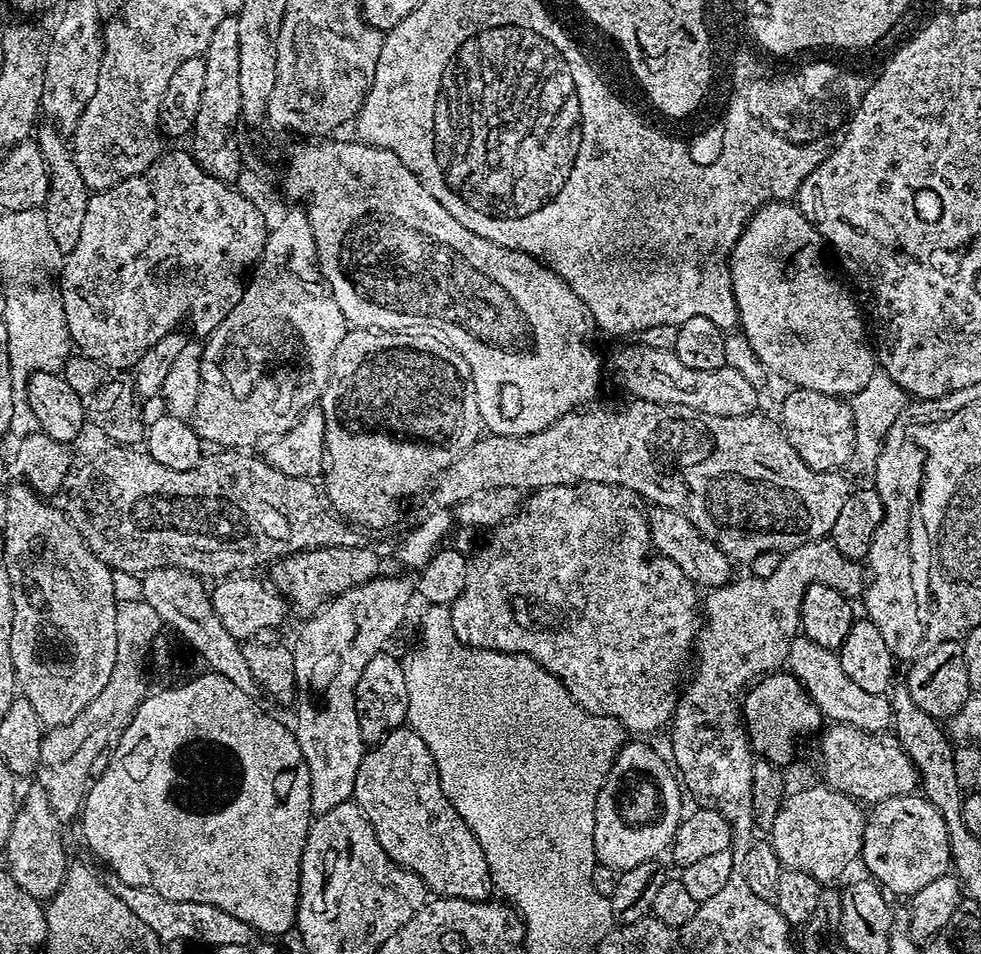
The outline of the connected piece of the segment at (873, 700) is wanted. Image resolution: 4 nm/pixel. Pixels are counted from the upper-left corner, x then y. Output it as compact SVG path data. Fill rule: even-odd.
M800 634L788 651L786 668L796 681L807 690L808 696L818 706L821 717L837 724L851 724L860 731L884 734L893 727L892 701L887 695L866 694L855 682L850 682L842 670L839 655L826 646L818 646L809 636Z

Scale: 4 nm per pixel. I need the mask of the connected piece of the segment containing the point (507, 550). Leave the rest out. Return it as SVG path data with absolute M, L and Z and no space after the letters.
M559 484L553 488L539 489L531 496L533 497L529 500L525 512L524 509L519 511L495 529L496 537L481 550L480 565L475 565L466 590L450 606L452 625L457 638L469 648L516 652L519 656L528 656L542 665L551 676L557 676L584 711L591 712L593 716L607 716L629 733L652 732L663 724L665 727L676 715L676 703L682 695L680 675L687 664L689 667L690 657L702 627L702 596L697 586L670 558L652 554L648 560L648 552L653 551L649 517L636 505L638 500L633 493L607 484Z

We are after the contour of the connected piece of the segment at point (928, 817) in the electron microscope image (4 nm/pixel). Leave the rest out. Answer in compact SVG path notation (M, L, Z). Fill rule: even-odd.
M922 794L890 797L884 803L875 805L873 816L867 817L864 825L864 846L862 864L868 867L867 875L879 884L885 893L893 897L904 895L911 897L921 892L930 882L940 877L947 877L952 863L952 847L948 841L946 822L942 814Z

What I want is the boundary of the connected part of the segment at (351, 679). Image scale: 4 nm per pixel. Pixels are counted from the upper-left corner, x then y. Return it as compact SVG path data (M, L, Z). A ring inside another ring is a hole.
M381 574L375 580L366 582L365 584L357 584L350 590L346 590L342 595L335 597L323 605L304 625L300 628L300 633L296 636L296 644L291 645L292 657L294 658L294 670L296 674L296 687L299 695L304 696L304 700L308 704L304 704L296 712L296 724L294 723L294 735L303 750L306 758L306 766L310 770L310 798L312 799L312 811L316 816L324 816L330 810L334 810L336 806L342 806L349 803L356 795L356 775L364 761L366 745L362 738L362 726L358 722L358 710L356 708L356 697L360 686L360 676L366 670L366 666L372 661L372 657L379 656L385 651L384 648L388 644L388 639L399 630L404 624L404 615L408 612L408 603L412 600L412 592L414 596L414 584L407 580L404 576L387 576Z

